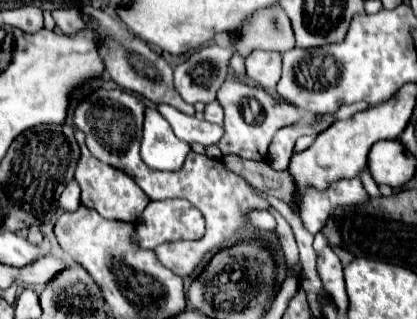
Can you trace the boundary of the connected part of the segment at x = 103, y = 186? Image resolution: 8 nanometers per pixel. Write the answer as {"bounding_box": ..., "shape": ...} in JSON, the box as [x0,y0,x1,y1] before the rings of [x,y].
{"bounding_box":[76,130,150,222],"shape":[[[76,130],[76,142],[80,146],[80,162],[76,168],[76,182],[82,188],[82,204],[88,208],[98,210],[104,218],[112,218],[112,220],[124,220],[124,222],[134,222],[144,208],[148,206],[150,198],[144,194],[144,190],[140,190],[140,186],[136,186],[134,178],[124,174],[122,170],[116,170],[114,166],[102,164],[98,158],[94,158],[90,154],[90,150],[84,144],[84,134],[80,130]]]}

